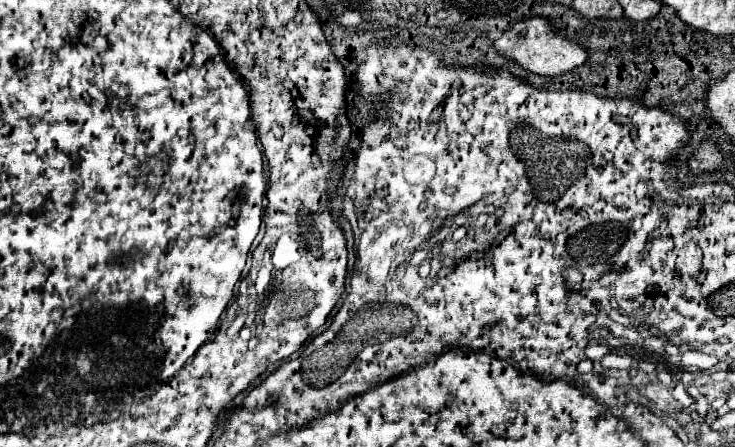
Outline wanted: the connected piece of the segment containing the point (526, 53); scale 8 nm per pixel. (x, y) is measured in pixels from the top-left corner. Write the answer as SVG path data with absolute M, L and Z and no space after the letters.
M529 18L529 20L517 22L509 30L505 30L499 40L495 40L495 50L501 56L517 62L517 66L521 66L523 70L537 74L537 76L549 76L549 78L561 76L561 74L569 72L571 68L581 66L589 56L585 52L585 48L581 48L579 44L573 44L573 42L557 36L549 28L549 22L543 18Z

